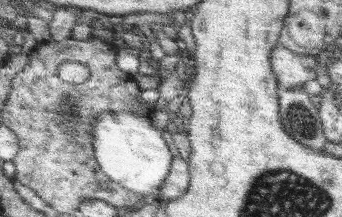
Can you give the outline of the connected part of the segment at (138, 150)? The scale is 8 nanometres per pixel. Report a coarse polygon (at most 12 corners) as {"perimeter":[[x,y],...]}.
{"perimeter":[[107,112],[92,148],[109,179],[158,201],[175,158],[147,115]]}

